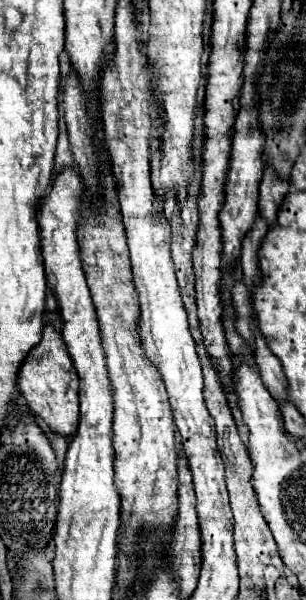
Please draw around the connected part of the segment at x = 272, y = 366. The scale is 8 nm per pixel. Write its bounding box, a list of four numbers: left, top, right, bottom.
[255,330,287,402]

